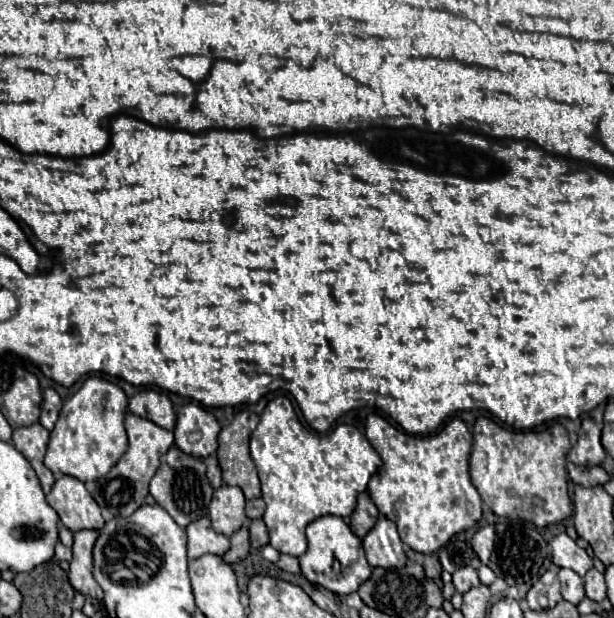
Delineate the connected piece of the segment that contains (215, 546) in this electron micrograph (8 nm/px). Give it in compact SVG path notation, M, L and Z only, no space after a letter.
M209 518L195 520L185 528L189 542L187 542L187 556L189 560L201 558L205 554L223 554L229 550L229 538L213 532Z

